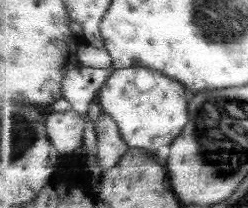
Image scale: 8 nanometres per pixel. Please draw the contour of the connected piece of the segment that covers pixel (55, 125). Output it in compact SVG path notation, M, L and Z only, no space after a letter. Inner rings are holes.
M49 111L47 125L49 139L62 158L75 155L75 151L84 146L84 133L88 125L77 111Z

